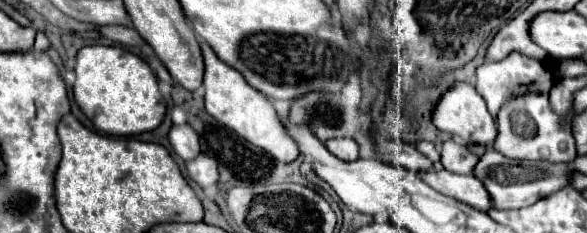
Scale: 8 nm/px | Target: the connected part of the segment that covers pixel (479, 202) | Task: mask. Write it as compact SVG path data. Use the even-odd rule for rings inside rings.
M428 169L420 171L418 177L430 187L436 187L442 195L448 195L456 201L464 201L466 205L472 205L480 211L488 211L492 207L492 201L488 201L488 191L472 175L456 175L444 169Z

